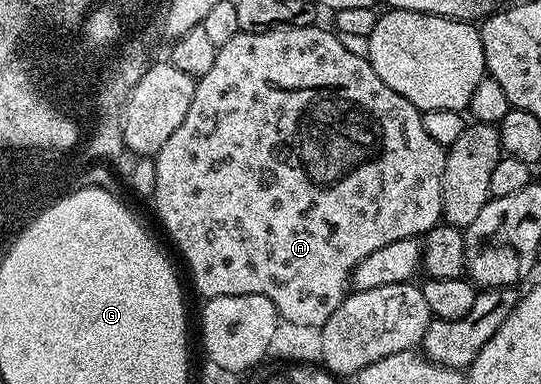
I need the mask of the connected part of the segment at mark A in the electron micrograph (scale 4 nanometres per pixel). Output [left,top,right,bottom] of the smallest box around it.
[153,26,447,329]

